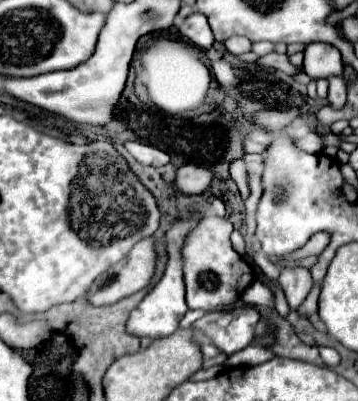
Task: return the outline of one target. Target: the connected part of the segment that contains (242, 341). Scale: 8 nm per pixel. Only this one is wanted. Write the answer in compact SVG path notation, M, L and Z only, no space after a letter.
M231 309L205 313L193 323L193 329L201 331L225 355L233 355L251 343L257 321L259 313L255 309Z

